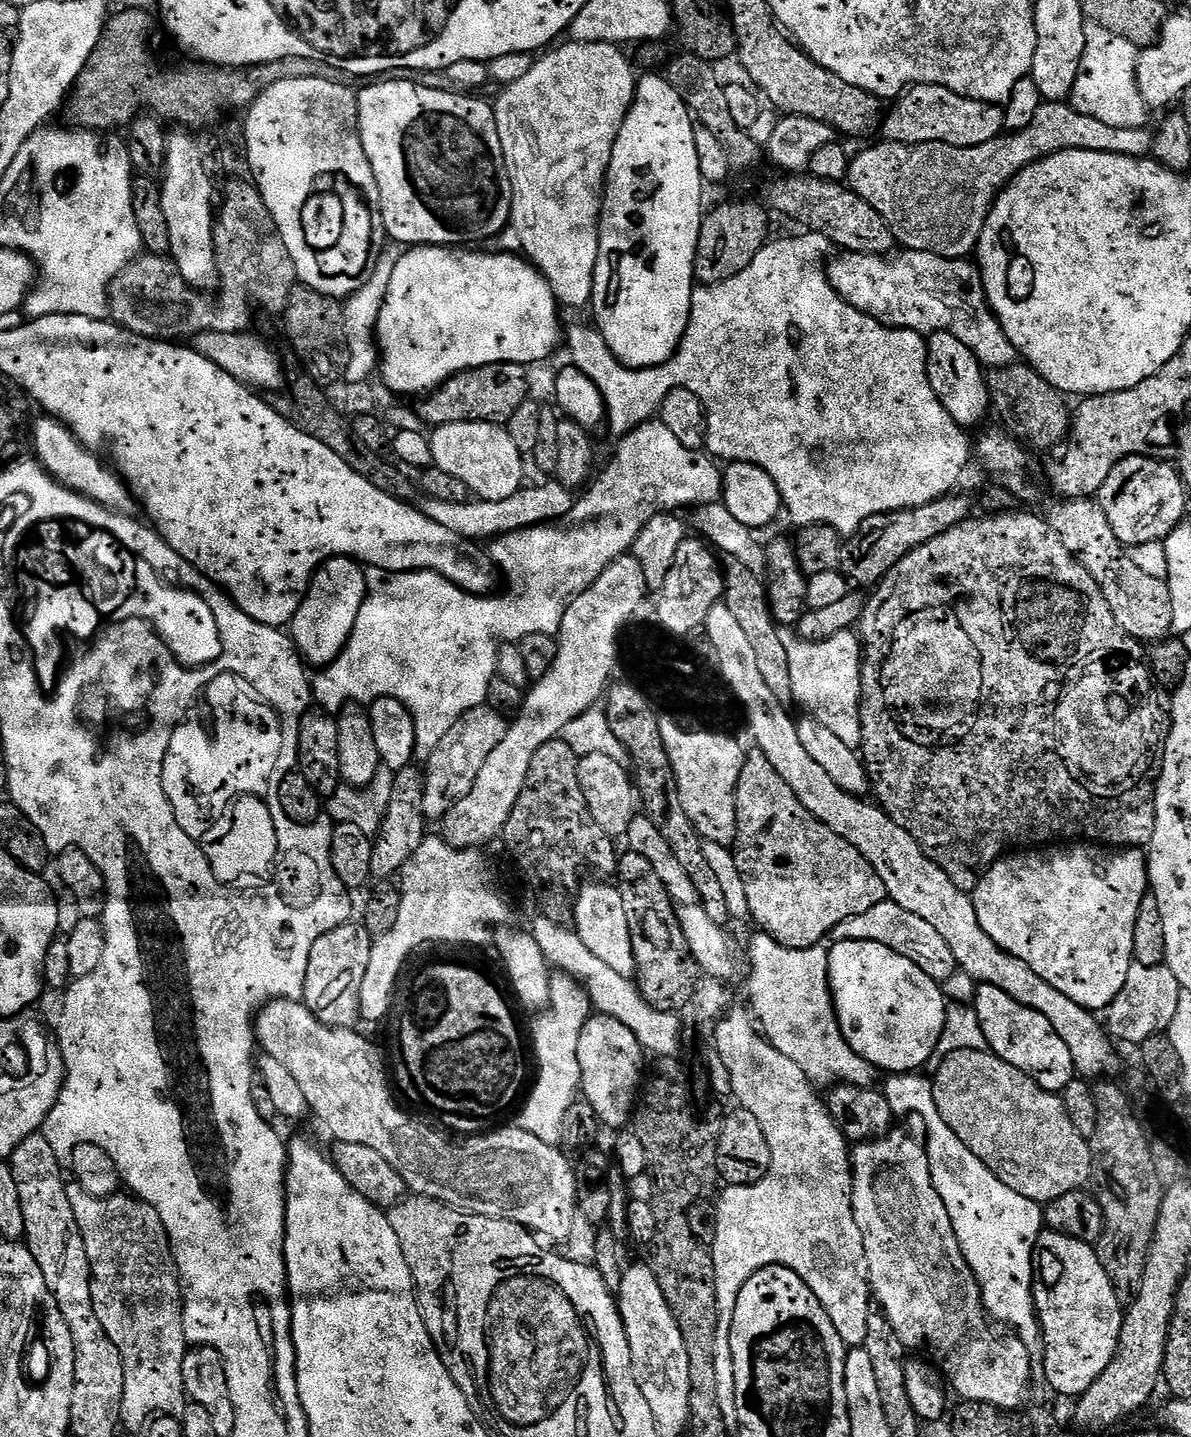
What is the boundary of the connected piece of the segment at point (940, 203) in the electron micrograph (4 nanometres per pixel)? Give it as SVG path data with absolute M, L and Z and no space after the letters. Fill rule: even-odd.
M1041 102L1028 126L1016 131L1005 131L982 146L950 146L946 142L899 144L893 140L879 142L873 148L851 157L848 166L847 187L865 199L888 223L895 236L895 243L910 250L938 254L942 258L962 260L971 257L980 242L992 204L997 195L1023 168L1038 162L1044 156L1062 150L1094 150L1102 154L1147 157L1152 151L1153 133L1147 127L1127 128L1106 126L1090 114L1082 114L1071 103L1049 104Z

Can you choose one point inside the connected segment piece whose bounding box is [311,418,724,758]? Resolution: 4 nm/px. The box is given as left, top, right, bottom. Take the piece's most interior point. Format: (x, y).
(419, 638)

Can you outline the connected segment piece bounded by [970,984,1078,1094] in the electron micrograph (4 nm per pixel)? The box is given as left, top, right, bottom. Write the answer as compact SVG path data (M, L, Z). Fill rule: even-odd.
M976 984L976 997L970 1000L970 1005L976 1011L981 1022L985 1042L990 1051L1002 1062L1010 1062L1022 1074L1029 1076L1042 1090L1063 1094L1066 1086L1077 1079L1078 1073L1074 1066L1074 1058L1070 1058L1070 1049L1062 1037L1050 1026L1047 1018L1042 1018L1038 1010L1030 1010L1030 1006L1022 1006L1022 1002L1014 1002L1010 994L998 990L998 986Z

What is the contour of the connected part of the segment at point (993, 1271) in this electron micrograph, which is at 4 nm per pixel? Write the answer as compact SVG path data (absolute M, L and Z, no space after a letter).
M892 1074L882 1085L886 1102L890 1102L890 1110L897 1117L907 1112L916 1111L924 1128L928 1131L926 1147L930 1162L930 1178L934 1182L934 1190L938 1190L938 1198L942 1198L942 1206L946 1206L946 1214L950 1214L950 1222L954 1226L954 1234L958 1238L958 1246L976 1275L980 1284L980 1293L984 1299L984 1311L997 1325L1005 1324L1020 1337L1020 1341L1028 1347L1028 1351L1036 1354L1041 1351L1040 1317L1034 1306L1032 1297L1032 1255L1036 1243L1044 1228L1044 1210L1030 1198L1022 1198L1018 1190L1010 1190L1006 1182L1002 1182L982 1161L960 1141L958 1134L942 1122L942 1114L938 1114L938 1106L934 1102L932 1080L924 1074Z

